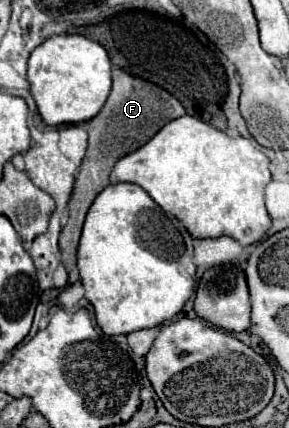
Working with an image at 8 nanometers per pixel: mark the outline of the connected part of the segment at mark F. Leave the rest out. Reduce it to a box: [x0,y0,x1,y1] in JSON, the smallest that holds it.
[60,67,186,283]

